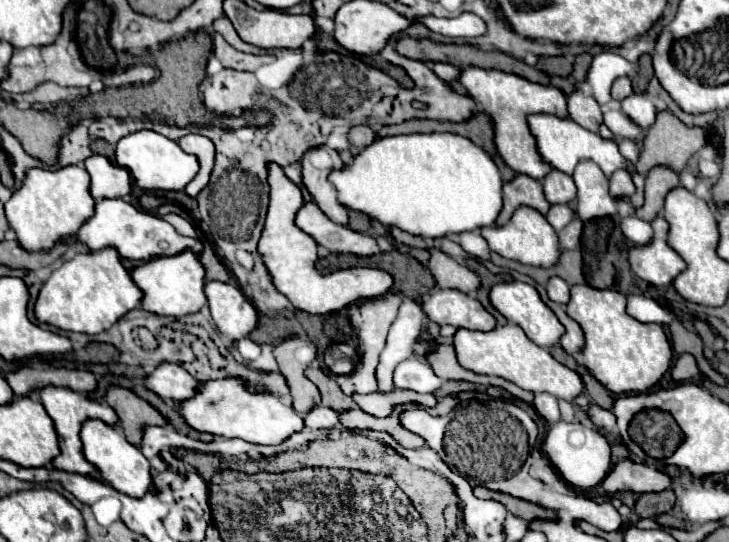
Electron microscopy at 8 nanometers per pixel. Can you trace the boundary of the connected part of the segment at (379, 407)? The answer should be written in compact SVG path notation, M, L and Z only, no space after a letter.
M390 390L390 392L372 392L372 394L352 394L354 402L372 416L388 416L396 404L420 404L420 406L436 406L434 394L418 394L412 390Z

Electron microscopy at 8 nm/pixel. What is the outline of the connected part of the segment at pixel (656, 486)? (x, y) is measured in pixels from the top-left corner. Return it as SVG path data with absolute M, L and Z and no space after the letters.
M622 458L614 464L614 468L604 478L606 492L662 492L672 488L672 478L660 468L652 468L642 462L634 462L630 458Z

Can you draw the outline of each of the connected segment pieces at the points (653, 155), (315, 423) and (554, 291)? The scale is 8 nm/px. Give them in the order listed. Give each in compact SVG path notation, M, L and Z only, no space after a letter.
M662 110L656 114L656 126L652 124L648 128L648 134L644 138L644 148L640 154L640 160L636 162L636 170L640 174L646 174L650 168L660 166L660 164L668 164L670 168L682 170L686 166L686 162L706 144L706 130L698 128L698 126L686 126L684 122L680 122L672 112Z
M316 406L312 408L306 416L304 416L304 424L310 428L332 428L338 424L338 412L332 408L324 408L324 406Z
M558 276L548 280L546 292L548 292L548 298L552 302L556 302L556 304L566 304L570 300L570 286L562 278L558 278Z

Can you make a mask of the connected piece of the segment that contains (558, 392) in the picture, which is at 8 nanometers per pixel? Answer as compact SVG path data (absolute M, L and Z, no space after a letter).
M508 322L506 326L496 326L494 330L488 330L488 332L458 328L454 334L454 350L456 350L458 362L466 370L506 378L530 392L548 392L568 402L572 402L580 392L584 392L582 378L574 370L554 360L546 348L536 346L524 334L524 330L512 322Z

